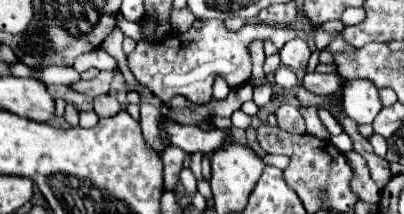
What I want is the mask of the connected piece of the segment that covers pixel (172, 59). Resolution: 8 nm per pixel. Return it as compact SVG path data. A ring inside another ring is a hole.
M195 19L191 29L185 33L172 33L167 41L137 43L127 61L135 79L149 87L163 103L171 101L175 95L183 95L195 105L207 105L211 101L215 77L223 77L229 87L239 87L251 79L249 43L253 39L263 41L266 37L270 37L274 43L278 39L280 50L287 41L297 37L297 31L287 25L267 25L259 21L249 21L239 31L229 31L219 19ZM199 43L205 45L201 47Z

